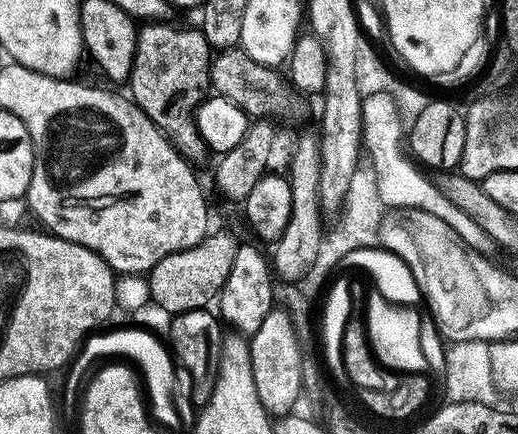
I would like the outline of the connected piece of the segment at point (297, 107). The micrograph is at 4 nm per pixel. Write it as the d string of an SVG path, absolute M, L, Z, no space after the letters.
M238 46L220 49L212 57L209 82L216 95L227 98L227 102L235 102L235 106L239 106L239 110L243 110L251 118L264 118L270 122L293 120L304 110L305 104L301 101L304 99L302 93L279 73L277 68L268 68L266 64L255 62L255 58L248 56Z

